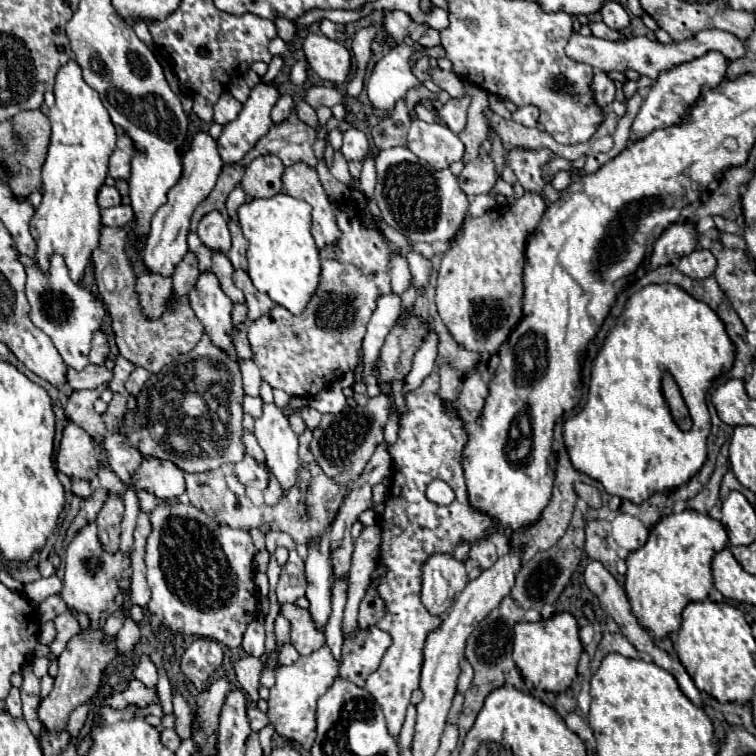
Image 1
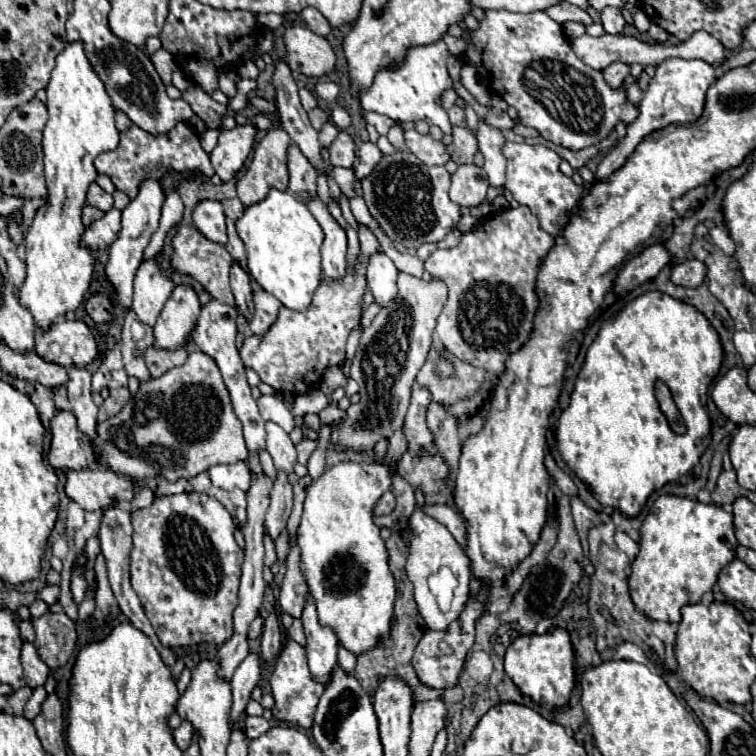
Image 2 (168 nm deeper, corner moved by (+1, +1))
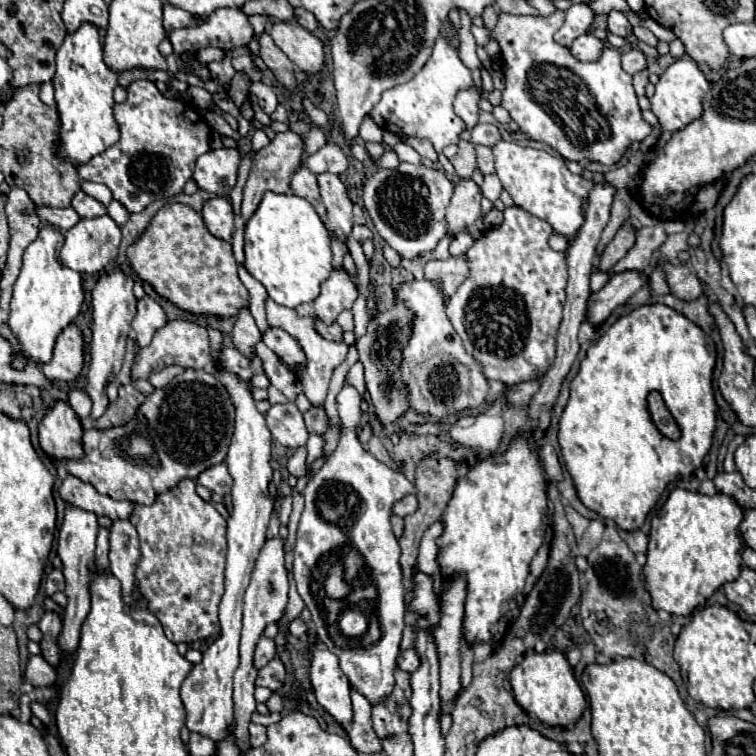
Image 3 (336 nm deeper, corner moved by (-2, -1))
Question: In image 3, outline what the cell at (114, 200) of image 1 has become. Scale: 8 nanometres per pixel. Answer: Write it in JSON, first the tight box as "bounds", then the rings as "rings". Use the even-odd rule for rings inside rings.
{"bounds":[72,191,106,219],"rings":[[[78,191],[72,199],[72,207],[78,211],[78,215],[82,215],[84,219],[92,219],[92,217],[100,217],[106,215],[106,205],[100,203],[98,199],[86,195],[84,191]]]}

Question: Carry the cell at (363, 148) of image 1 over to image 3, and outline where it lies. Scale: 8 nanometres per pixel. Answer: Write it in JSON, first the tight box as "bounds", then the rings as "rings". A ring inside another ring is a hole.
{"bounds":[304,143,348,175],"rings":[[[326,143],[322,149],[318,149],[314,155],[306,157],[304,163],[312,173],[336,173],[342,175],[348,169],[348,157],[344,149],[336,143]]]}

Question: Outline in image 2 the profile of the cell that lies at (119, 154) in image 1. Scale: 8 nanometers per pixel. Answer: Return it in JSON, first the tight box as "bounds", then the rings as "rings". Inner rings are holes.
{"bounds":[93,123,215,199],"rings":[[[177,123],[171,131],[161,133],[161,135],[151,135],[137,125],[131,125],[127,131],[121,133],[121,141],[119,141],[117,149],[101,153],[93,165],[95,165],[97,173],[107,175],[119,191],[129,195],[129,199],[135,199],[143,181],[147,181],[147,179],[161,181],[171,171],[187,173],[187,171],[199,169],[207,177],[215,175],[215,171],[211,169],[211,163],[209,163],[209,155],[203,151],[203,147],[199,143],[199,133],[187,123]]]}

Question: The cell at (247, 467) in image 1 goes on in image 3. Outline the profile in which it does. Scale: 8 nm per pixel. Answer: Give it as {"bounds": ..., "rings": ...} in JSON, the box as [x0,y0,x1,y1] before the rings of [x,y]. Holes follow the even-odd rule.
{"bounds":[196,463,230,495],"rings":[[[224,463],[206,469],[204,473],[198,475],[196,481],[202,483],[204,487],[208,487],[212,493],[220,493],[220,495],[230,493],[230,471]]]}

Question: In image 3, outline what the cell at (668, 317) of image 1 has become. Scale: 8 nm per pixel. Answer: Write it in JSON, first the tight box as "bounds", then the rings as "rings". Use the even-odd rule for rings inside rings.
{"bounds":[558,303,716,531],"rings":[[[664,303],[642,305],[642,307],[634,309],[634,311],[630,311],[628,315],[620,317],[614,325],[610,325],[608,331],[598,339],[598,343],[590,345],[586,359],[580,363],[578,375],[570,383],[570,399],[568,399],[568,405],[564,407],[564,413],[562,413],[562,419],[560,419],[560,429],[558,429],[560,455],[563,462],[566,463],[566,467],[568,467],[568,473],[574,479],[574,485],[576,485],[580,501],[588,509],[596,511],[598,515],[602,515],[606,519],[616,521],[616,525],[626,529],[626,531],[636,531],[646,521],[646,515],[656,505],[656,501],[664,493],[666,485],[670,481],[676,481],[682,475],[690,475],[694,469],[698,469],[702,465],[702,459],[704,459],[704,455],[708,453],[708,449],[712,445],[712,435],[714,435],[714,427],[716,427],[716,405],[714,405],[714,391],[712,391],[712,371],[714,371],[714,365],[716,365],[716,345],[714,345],[714,341],[696,323],[690,323],[690,319],[686,319],[684,315],[678,315],[678,311],[674,311],[672,307],[666,307]],[[650,391],[660,391],[664,395],[666,407],[670,409],[670,413],[678,421],[678,427],[682,431],[682,439],[672,441],[672,439],[666,439],[658,431],[658,427],[654,425],[654,421],[650,417],[650,411],[648,411],[646,397],[648,397]]]}

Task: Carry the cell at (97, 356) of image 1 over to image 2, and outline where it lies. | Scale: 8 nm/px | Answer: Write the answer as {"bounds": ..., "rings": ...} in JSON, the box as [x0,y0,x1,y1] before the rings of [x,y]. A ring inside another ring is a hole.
{"bounds":[35,319,97,367],"rings":[[[61,319],[45,335],[35,335],[35,353],[61,367],[85,367],[97,357],[97,341],[83,321]]]}

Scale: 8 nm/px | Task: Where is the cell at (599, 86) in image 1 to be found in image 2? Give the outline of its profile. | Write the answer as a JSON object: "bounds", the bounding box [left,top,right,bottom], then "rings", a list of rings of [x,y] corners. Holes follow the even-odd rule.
{"bounds":[603,61,631,87],"rings":[[[615,61],[615,63],[611,63],[607,69],[603,69],[605,81],[607,81],[611,87],[619,87],[629,73],[631,73],[631,65],[627,65],[627,63],[623,63],[623,61]]]}

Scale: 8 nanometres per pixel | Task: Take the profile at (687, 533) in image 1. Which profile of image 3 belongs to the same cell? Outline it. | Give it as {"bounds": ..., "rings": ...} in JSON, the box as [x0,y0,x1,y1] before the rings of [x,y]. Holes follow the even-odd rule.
{"bounds":[644,489,744,615],"rings":[[[674,489],[660,511],[652,517],[650,543],[648,543],[648,561],[644,565],[646,591],[650,591],[654,609],[668,611],[670,615],[690,615],[696,607],[704,605],[706,599],[724,583],[734,581],[740,575],[742,565],[742,537],[740,521],[744,513],[734,503],[734,499],[716,493],[712,497],[702,493],[692,493],[684,489]]]}

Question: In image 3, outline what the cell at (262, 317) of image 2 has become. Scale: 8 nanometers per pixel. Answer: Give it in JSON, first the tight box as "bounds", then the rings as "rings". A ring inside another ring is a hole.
{"bounds":[262,327,304,365],"rings":[[[268,327],[262,335],[262,341],[268,349],[272,349],[280,359],[284,359],[290,365],[304,361],[304,351],[294,339],[290,339],[290,335],[286,335],[286,331],[282,331],[282,327]]]}

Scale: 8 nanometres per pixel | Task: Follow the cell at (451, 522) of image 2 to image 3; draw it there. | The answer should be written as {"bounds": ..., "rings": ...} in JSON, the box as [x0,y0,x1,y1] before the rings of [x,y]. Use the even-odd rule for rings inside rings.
{"bounds":[294,385,416,703],"rings":[[[344,385],[342,391],[338,393],[338,415],[342,423],[342,435],[336,451],[332,457],[326,459],[324,467],[308,481],[304,487],[302,495],[306,499],[304,513],[300,519],[298,535],[296,535],[296,545],[294,545],[294,581],[298,585],[298,593],[304,599],[306,607],[312,613],[312,623],[316,627],[318,639],[326,643],[326,647],[338,655],[340,659],[340,669],[346,673],[350,683],[368,697],[368,701],[380,703],[384,701],[394,687],[394,667],[396,667],[396,657],[400,653],[400,637],[404,629],[404,585],[402,585],[402,571],[400,571],[400,547],[396,547],[396,541],[388,541],[388,515],[390,507],[394,501],[406,497],[406,495],[416,495],[416,487],[400,473],[394,471],[392,467],[384,465],[376,457],[372,457],[364,447],[356,441],[354,427],[360,423],[362,411],[360,411],[360,395],[356,393],[354,387]],[[336,577],[344,579],[344,585],[338,587],[340,593],[348,595],[344,599],[334,599],[328,593],[328,579],[336,581]],[[370,625],[376,625],[380,631],[380,637],[376,641],[366,643],[364,635],[368,633]]]}

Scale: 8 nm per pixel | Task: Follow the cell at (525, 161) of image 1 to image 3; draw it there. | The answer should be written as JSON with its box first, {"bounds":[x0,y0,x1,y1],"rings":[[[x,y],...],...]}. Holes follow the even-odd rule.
{"bounds":[492,141,594,251],"rings":[[[498,141],[492,147],[492,153],[496,159],[496,173],[504,189],[512,195],[514,203],[550,223],[550,247],[554,247],[556,251],[568,251],[568,243],[574,239],[580,225],[584,223],[582,203],[586,201],[588,191],[594,183],[582,179],[580,175],[572,175],[566,167],[566,161],[560,155],[550,155],[532,147],[522,147],[512,141]]]}

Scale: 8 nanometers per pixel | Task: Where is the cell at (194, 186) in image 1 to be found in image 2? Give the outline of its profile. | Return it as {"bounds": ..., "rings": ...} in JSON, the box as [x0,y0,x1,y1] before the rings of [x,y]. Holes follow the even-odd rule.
{"bounds":[133,259,173,327],"rings":[[[157,259],[141,263],[135,277],[135,295],[133,295],[133,311],[137,313],[139,321],[153,327],[171,291],[173,291],[171,277],[161,273]]]}

